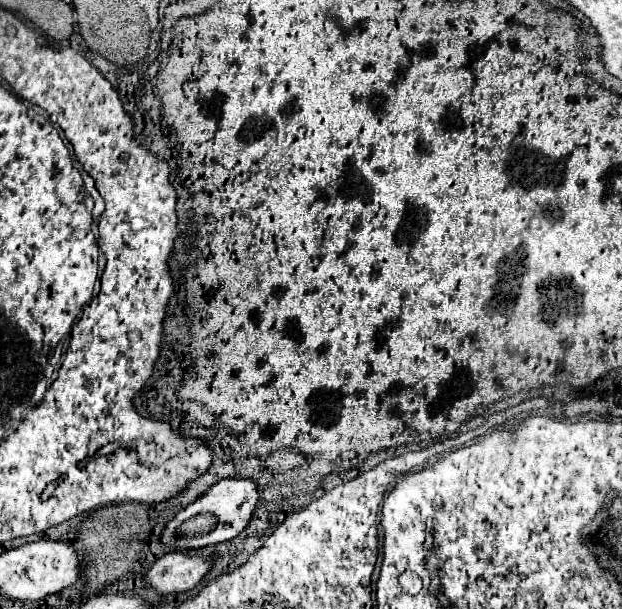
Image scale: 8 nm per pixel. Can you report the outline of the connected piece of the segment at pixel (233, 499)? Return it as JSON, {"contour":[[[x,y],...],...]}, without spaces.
{"contour":[[[225,478],[219,480],[203,498],[189,504],[173,520],[169,520],[161,542],[171,548],[201,548],[207,544],[219,544],[239,536],[251,522],[259,502],[257,484],[249,478]]]}

